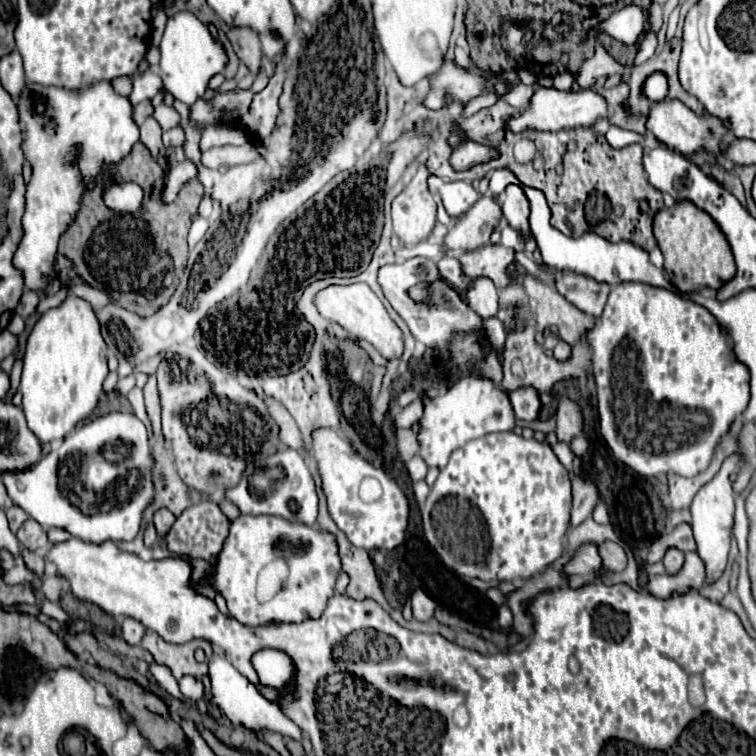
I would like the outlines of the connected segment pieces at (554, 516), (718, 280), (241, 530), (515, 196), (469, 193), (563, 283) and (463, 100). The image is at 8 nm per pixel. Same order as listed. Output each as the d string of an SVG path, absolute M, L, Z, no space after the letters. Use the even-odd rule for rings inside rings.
M515 432L485 434L481 438L469 440L451 454L447 466L441 470L429 492L425 514L429 514L431 524L429 546L459 578L479 578L485 582L529 580L545 572L545 568L561 558L565 550L565 534L569 530L571 514L569 472L557 460L547 442L537 442L535 438L527 440Z
M689 200L675 202L673 208L661 208L653 218L653 234L665 258L665 270L671 272L671 282L681 292L695 292L701 286L713 284L719 288L723 282L735 276L735 262L731 248L707 212L697 208Z
M241 514L237 520L231 522L229 536L223 544L223 552L219 552L217 566L211 568L209 582L217 592L223 594L223 598L227 600L229 612L241 624L255 626L255 624L267 624L267 622L299 622L299 620L307 620L307 616L319 616L319 612L323 612L323 608L327 606L327 600L335 594L335 580L339 572L341 568L339 568L335 538L329 532L307 528L305 524L291 524L289 520L283 520L277 516L243 516ZM277 558L283 558L287 564L285 586L273 596L259 598L257 576L267 564L271 564Z
M507 186L507 190L501 196L501 210L509 226L515 228L521 242L527 242L531 238L529 230L529 202L519 186Z
M429 176L429 188L441 194L445 210L453 220L461 218L479 200L479 192L467 182L443 182L437 176Z
M565 272L559 276L559 284L555 286L571 304L583 308L583 312L591 316L599 316L603 312L603 304L607 302L611 286L607 282L597 282L589 276Z
M445 60L439 72L429 78L429 92L421 104L429 110L449 108L453 102L465 106L483 92L487 92L487 80L483 76L469 72L455 60Z

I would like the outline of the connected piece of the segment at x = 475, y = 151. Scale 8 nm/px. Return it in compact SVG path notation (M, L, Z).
M455 122L455 128L453 128L451 136L447 138L447 144L451 148L449 164L455 172L463 172L463 170L469 170L477 164L487 164L487 162L499 158L499 150L495 146L479 144L475 140L465 138L463 132L459 130L457 122Z

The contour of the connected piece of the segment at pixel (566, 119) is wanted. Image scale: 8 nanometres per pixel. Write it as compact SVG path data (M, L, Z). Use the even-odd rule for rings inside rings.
M537 86L531 106L521 112L519 116L509 120L509 128L513 132L521 132L527 128L535 128L535 130L563 130L563 128L577 128L577 126L593 126L597 120L607 118L609 116L609 108L607 108L607 100L593 90L581 90L581 92L561 92L557 88L543 88Z

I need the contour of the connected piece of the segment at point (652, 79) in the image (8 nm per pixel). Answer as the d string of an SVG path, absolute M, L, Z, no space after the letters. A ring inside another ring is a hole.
M659 72L649 76L647 82L645 82L645 94L651 102L665 100L667 98L667 80L665 80L665 76L659 74Z

